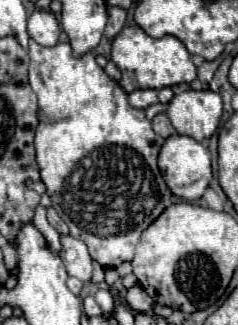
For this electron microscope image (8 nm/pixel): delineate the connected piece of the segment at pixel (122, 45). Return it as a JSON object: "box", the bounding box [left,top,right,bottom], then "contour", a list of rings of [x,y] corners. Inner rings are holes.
{"box":[112,26,196,94],"contour":[[[124,26],[122,32],[112,40],[112,62],[120,68],[120,86],[130,94],[136,88],[168,88],[176,84],[190,84],[196,78],[196,66],[186,46],[174,38],[150,38],[140,26]]]}

